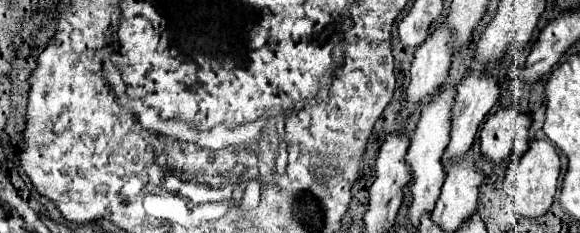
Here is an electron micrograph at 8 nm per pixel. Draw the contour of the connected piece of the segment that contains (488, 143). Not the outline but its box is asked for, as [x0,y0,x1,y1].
[480,106,532,162]

